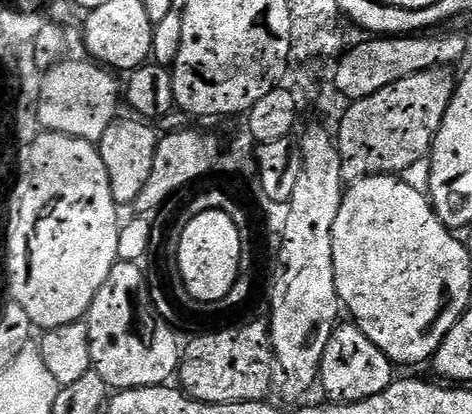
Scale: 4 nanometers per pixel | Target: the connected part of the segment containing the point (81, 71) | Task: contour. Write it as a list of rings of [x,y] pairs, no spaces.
[[[63,60],[57,63],[55,67],[47,71],[41,80],[41,98],[38,104],[38,116],[40,125],[45,131],[54,134],[65,134],[81,138],[87,142],[99,143],[102,132],[110,128],[110,124],[118,116],[116,110],[116,101],[121,101],[122,86],[116,83],[117,75],[111,69],[97,64],[95,61],[88,62],[70,62]]]

